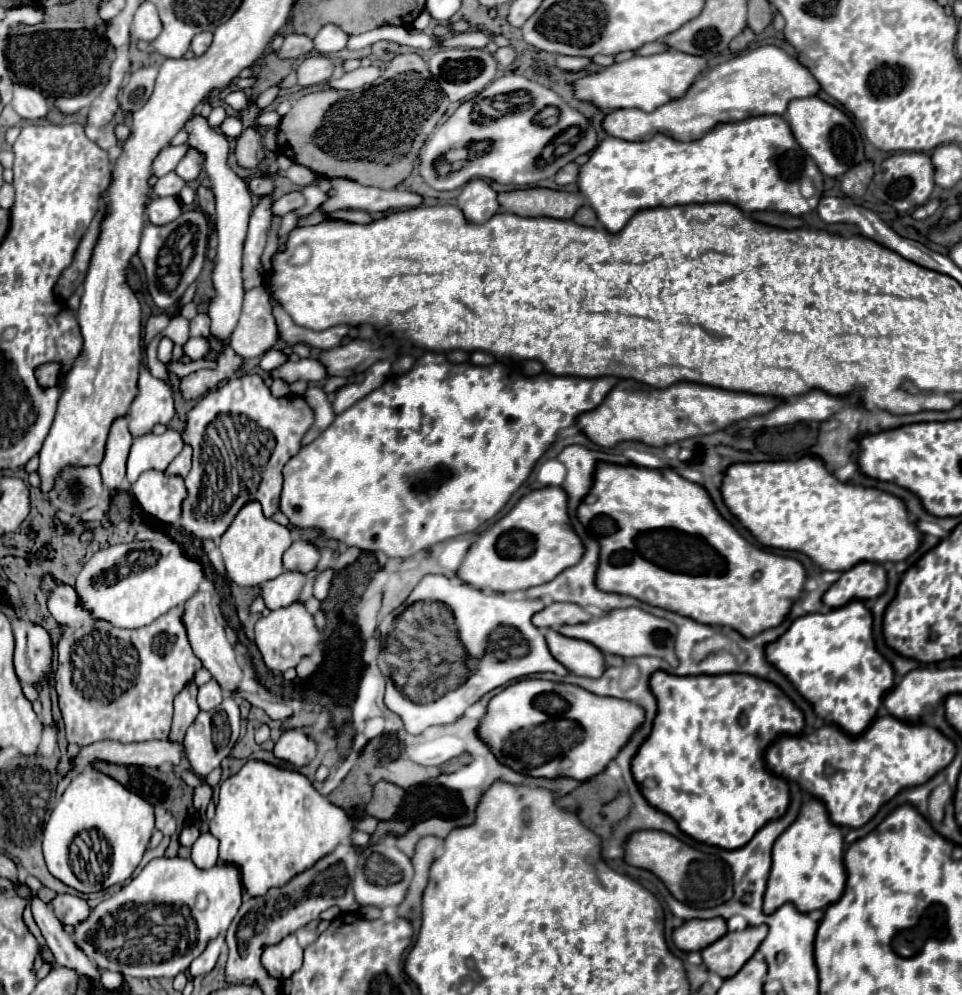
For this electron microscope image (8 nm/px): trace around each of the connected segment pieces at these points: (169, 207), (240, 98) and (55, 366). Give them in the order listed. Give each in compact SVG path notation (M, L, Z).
M157 197L147 207L147 217L151 223L165 225L181 215L181 201L177 197Z
M235 91L235 93L229 93L227 97L225 97L225 101L235 109L235 111L245 111L247 107L249 107L249 99L247 99L247 95L243 93L243 91Z
M43 363L35 369L35 377L39 387L49 389L49 387L61 387L63 385L63 375L61 375L61 363Z

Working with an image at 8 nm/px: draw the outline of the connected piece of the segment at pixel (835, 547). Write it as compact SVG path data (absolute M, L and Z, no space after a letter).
M809 455L797 461L733 463L723 475L721 495L729 511L761 545L801 551L823 571L847 571L861 561L903 561L921 543L899 497L841 483Z

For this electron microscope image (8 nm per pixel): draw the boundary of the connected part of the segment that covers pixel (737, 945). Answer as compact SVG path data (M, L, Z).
M765 925L747 927L743 931L727 931L721 939L717 939L701 951L703 965L709 971L721 975L723 979L733 977L745 965L745 961L757 951L765 935Z

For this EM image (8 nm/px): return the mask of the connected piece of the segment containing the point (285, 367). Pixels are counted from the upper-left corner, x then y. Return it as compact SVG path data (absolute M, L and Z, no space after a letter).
M299 359L299 361L285 361L281 367L271 371L273 379L281 379L285 383L295 383L295 381L323 381L327 375L321 371L321 363L317 359Z

